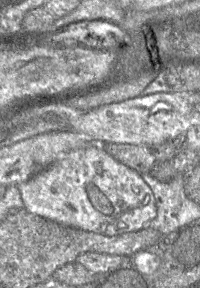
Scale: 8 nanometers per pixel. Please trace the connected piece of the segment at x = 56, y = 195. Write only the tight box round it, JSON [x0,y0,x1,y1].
[17,144,157,236]

